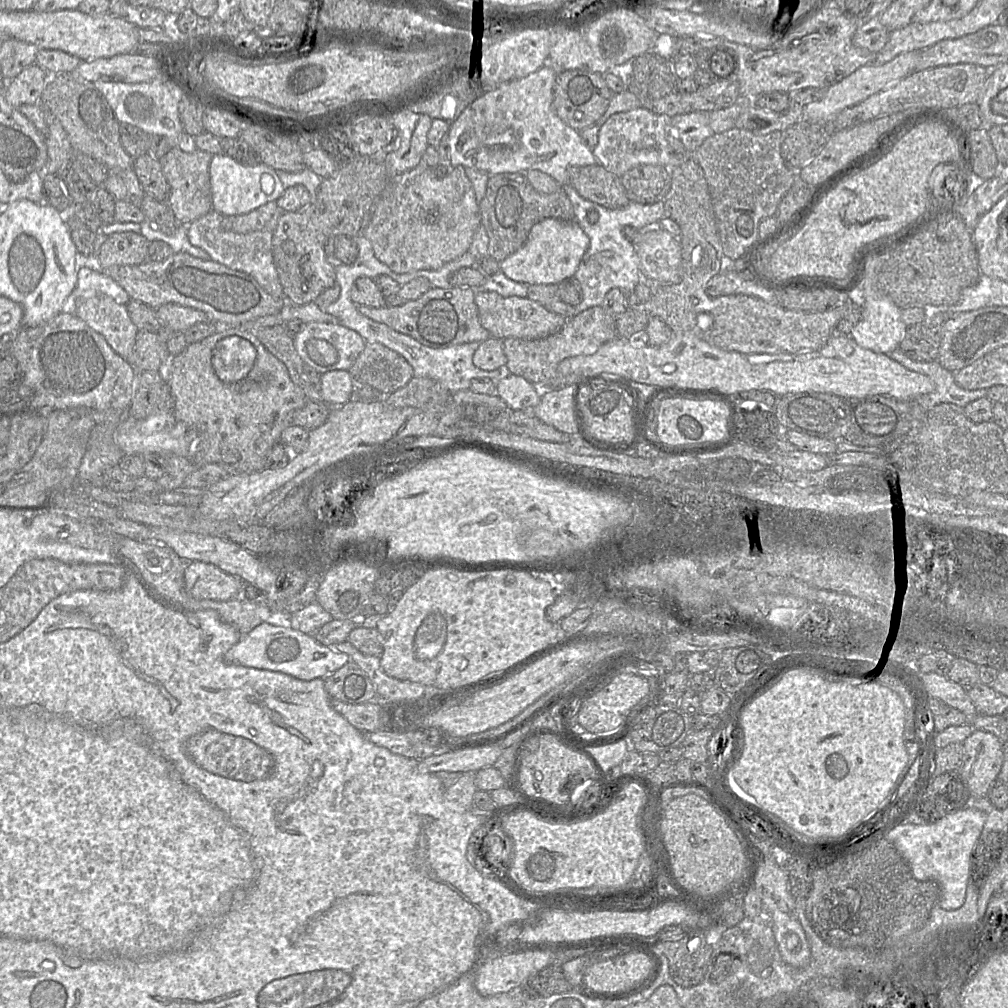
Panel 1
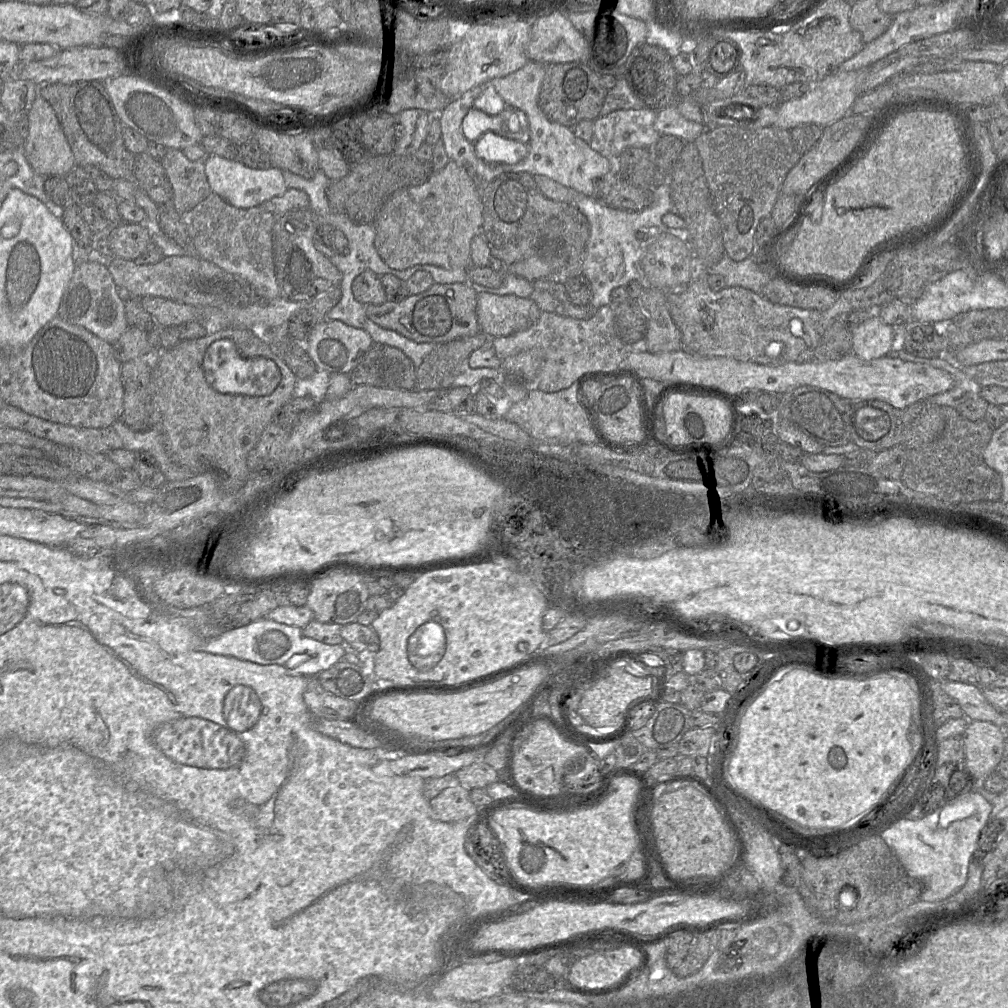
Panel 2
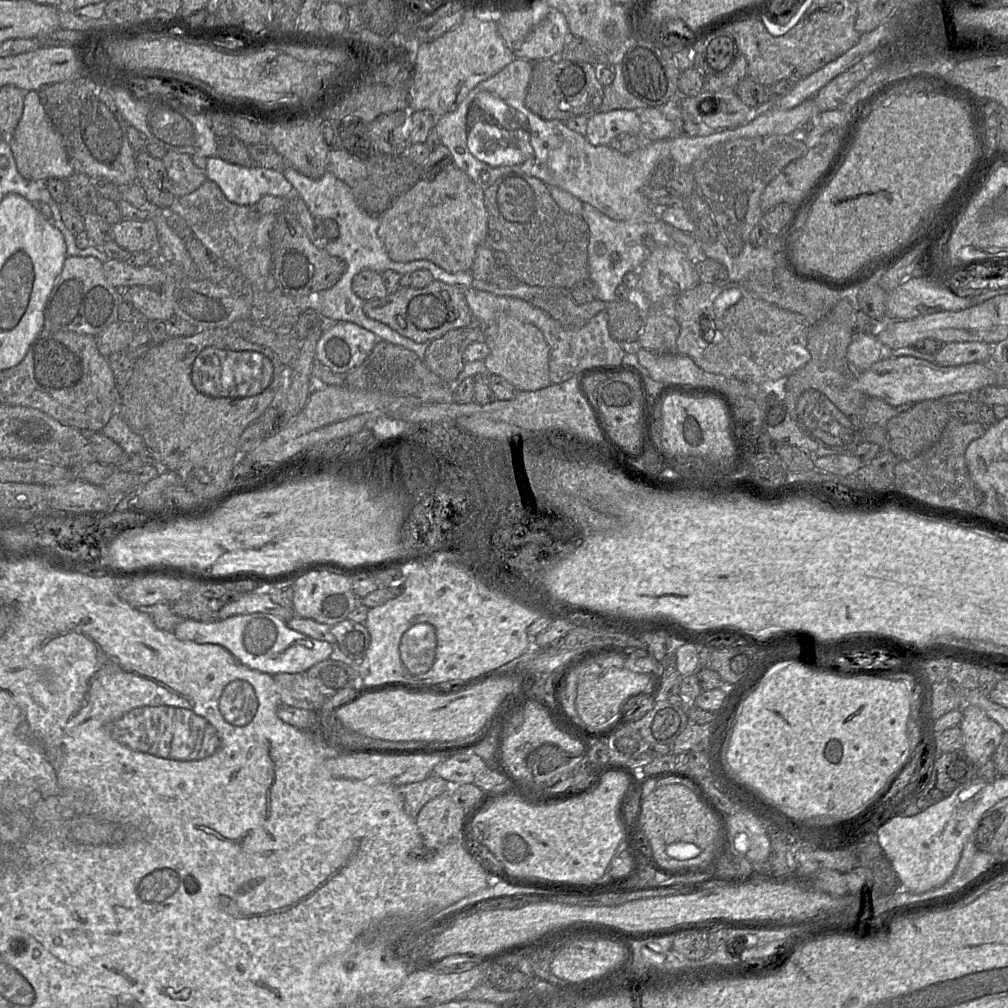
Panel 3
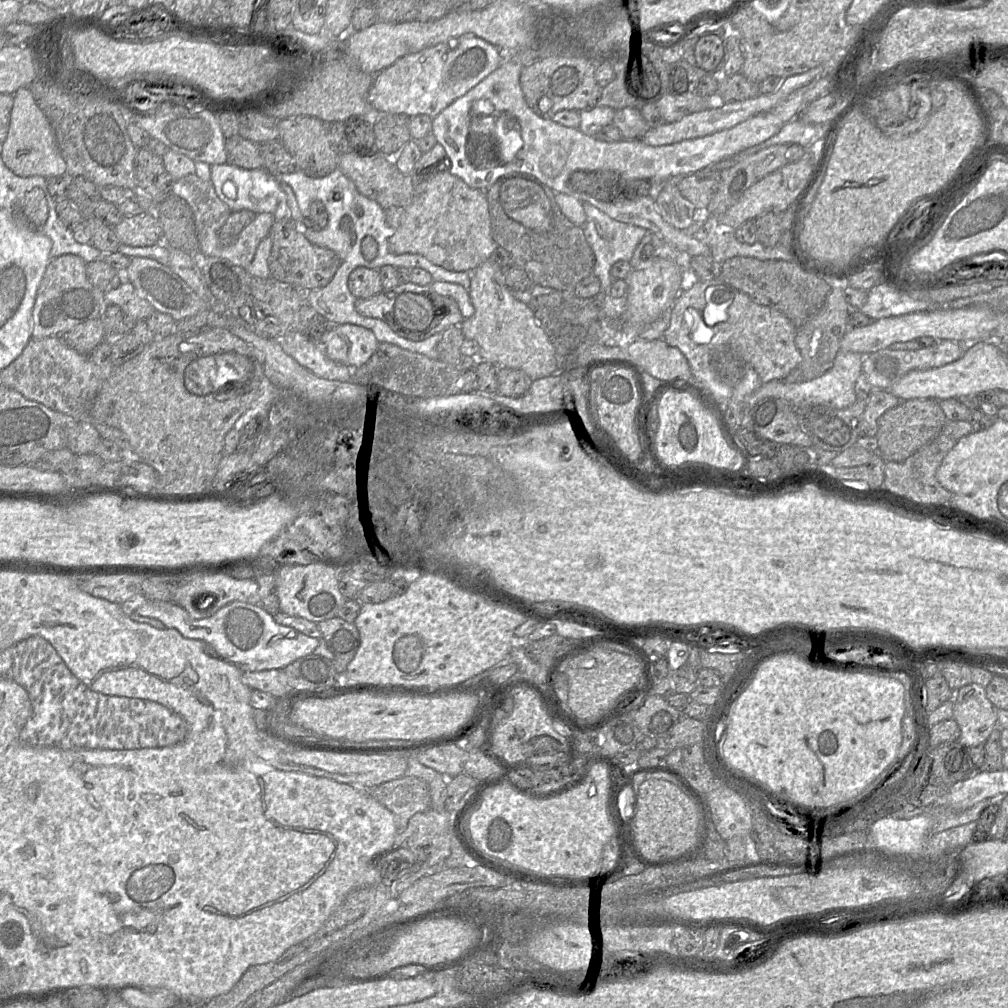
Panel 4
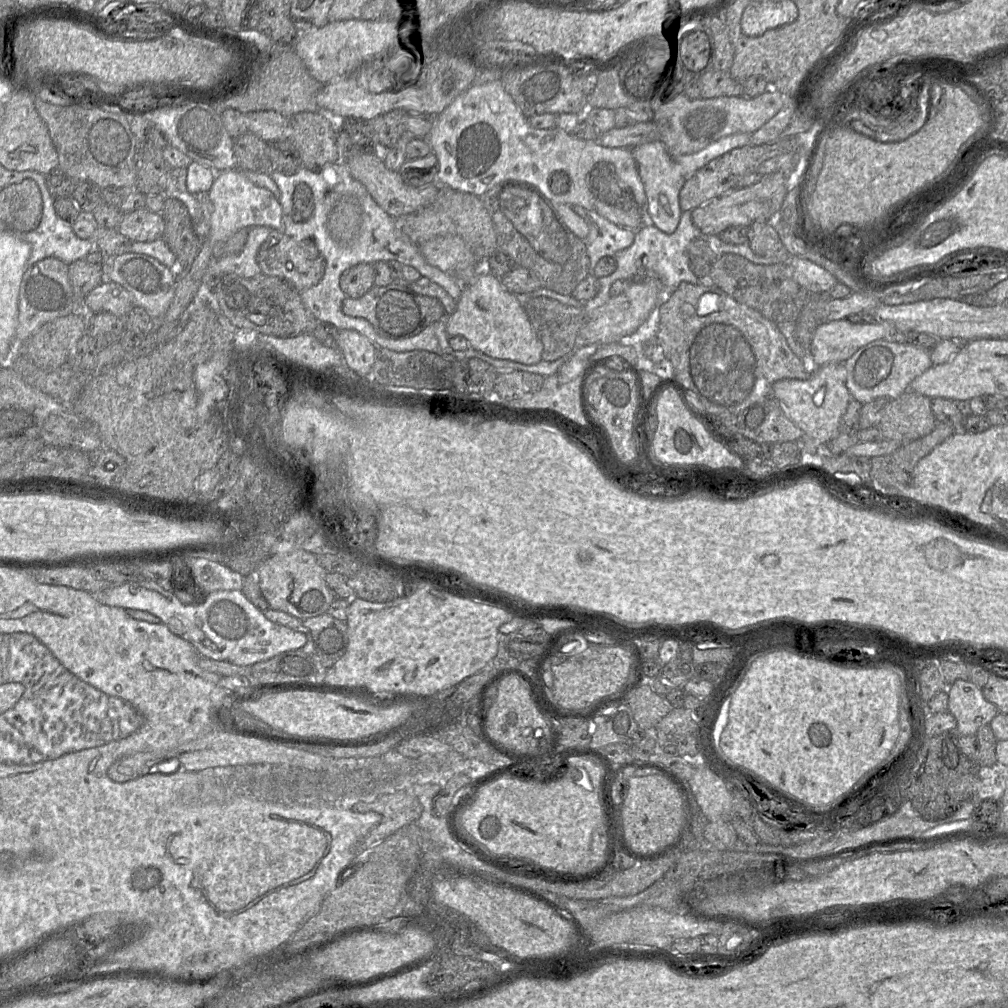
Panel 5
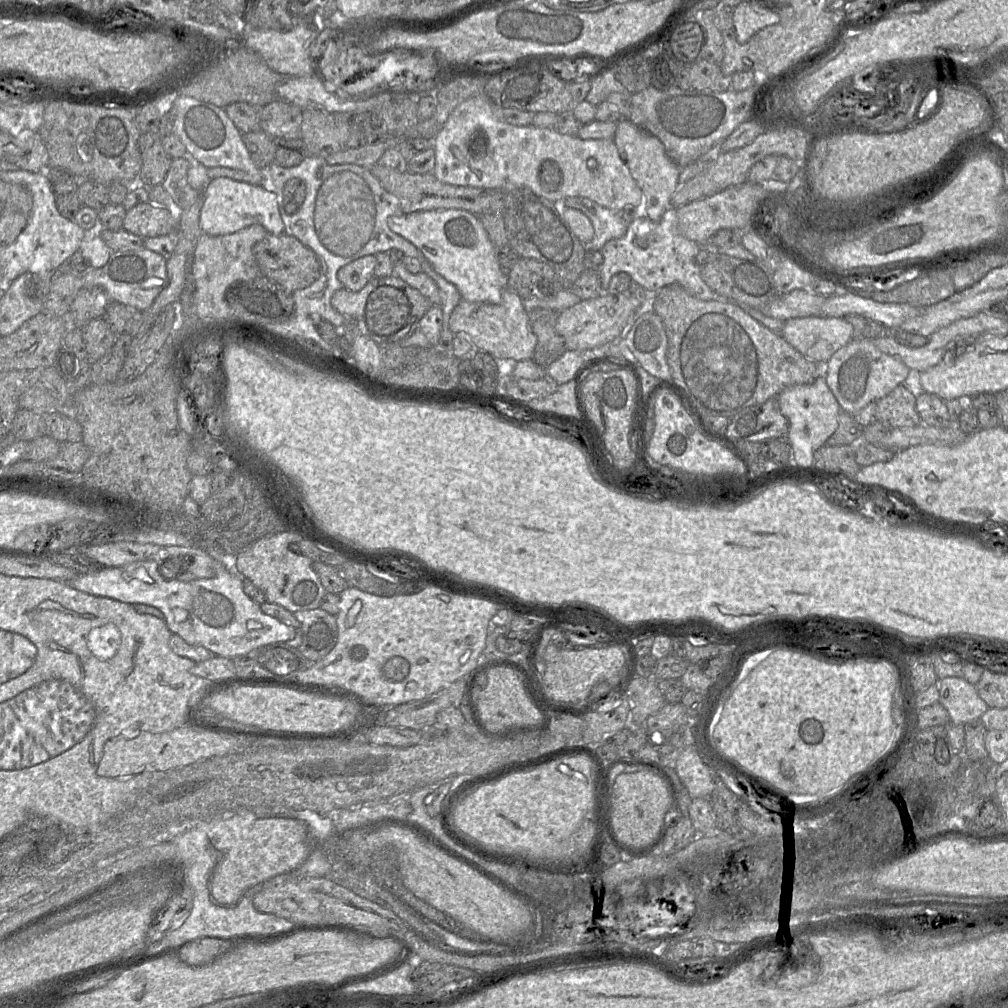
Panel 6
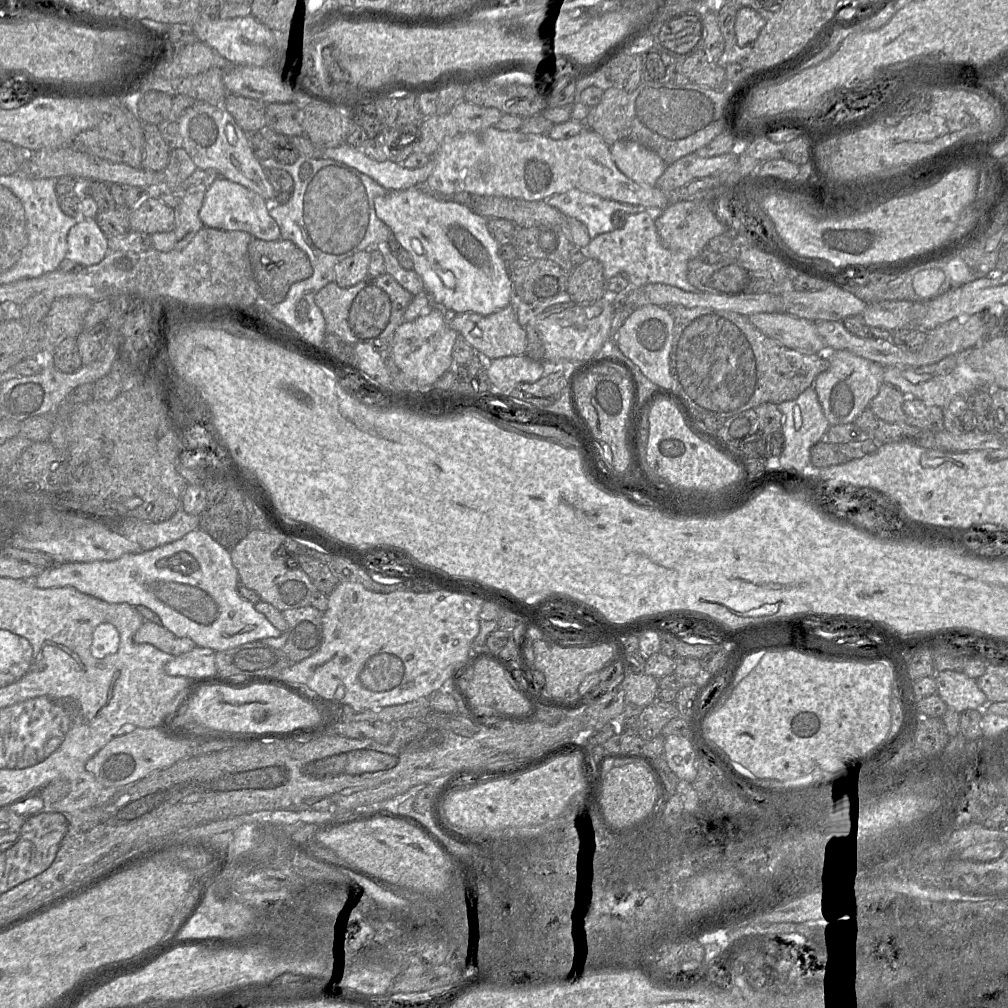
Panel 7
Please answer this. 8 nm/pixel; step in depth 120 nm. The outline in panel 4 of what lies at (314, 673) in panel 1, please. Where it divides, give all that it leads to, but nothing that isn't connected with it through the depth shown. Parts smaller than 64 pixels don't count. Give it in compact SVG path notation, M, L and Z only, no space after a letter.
M141 593L120 605L127 615L138 613L157 619L166 628L177 630L185 638L203 641L217 656L242 672L284 669L293 661L313 654L319 645L318 639L306 636L292 627L277 624L273 615L260 605L234 601L203 619L193 619L176 603L150 600Z

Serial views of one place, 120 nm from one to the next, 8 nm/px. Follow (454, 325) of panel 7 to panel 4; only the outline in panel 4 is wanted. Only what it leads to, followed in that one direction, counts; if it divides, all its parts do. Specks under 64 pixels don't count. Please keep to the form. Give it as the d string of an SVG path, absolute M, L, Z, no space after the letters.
M489 258L471 272L468 292L474 306L474 314L464 319L460 328L465 339L478 343L483 362L489 362L498 367L521 370L532 380L558 372L558 354L554 345L536 320L529 306L513 297L511 290L505 284L504 271L496 262Z

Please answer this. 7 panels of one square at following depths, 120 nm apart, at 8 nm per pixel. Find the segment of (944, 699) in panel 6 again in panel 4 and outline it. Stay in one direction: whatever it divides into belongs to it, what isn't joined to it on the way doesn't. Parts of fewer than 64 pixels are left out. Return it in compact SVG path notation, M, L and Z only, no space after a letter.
M970 683L954 691L953 719L960 728L958 742L964 747L984 745L991 732L997 727L997 709L987 698L985 687Z

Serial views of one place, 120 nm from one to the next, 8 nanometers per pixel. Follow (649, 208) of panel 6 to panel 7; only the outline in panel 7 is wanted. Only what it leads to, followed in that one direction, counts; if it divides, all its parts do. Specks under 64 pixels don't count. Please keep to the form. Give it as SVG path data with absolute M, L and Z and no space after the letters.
M630 140L614 142L610 145L610 153L624 175L647 186L655 186L667 166L656 152Z

